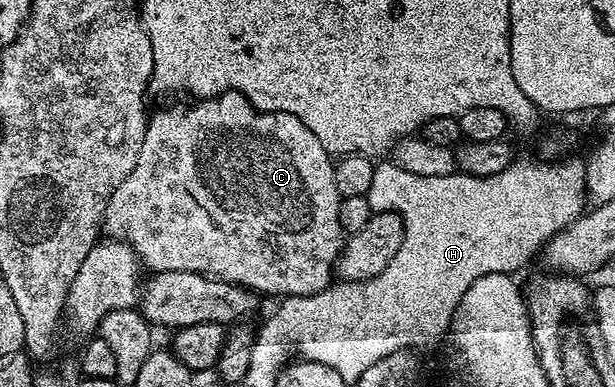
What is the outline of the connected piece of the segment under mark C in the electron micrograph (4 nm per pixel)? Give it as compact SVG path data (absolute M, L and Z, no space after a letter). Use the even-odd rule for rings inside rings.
M229 90L221 96L201 99L199 104L196 116L188 116L184 108L164 108L161 112L153 111L149 115L148 129L142 138L142 150L138 150L138 162L134 162L134 170L126 174L122 186L110 194L110 202L104 211L103 235L129 244L149 273L186 270L203 276L214 276L218 280L225 280L227 284L240 284L257 294L265 292L275 298L313 296L324 291L333 283L334 269L346 243L346 233L338 218L342 197L334 182L336 170L333 157L322 146L322 142L318 142L315 134L302 121L294 118L294 114L260 112L241 92Z

